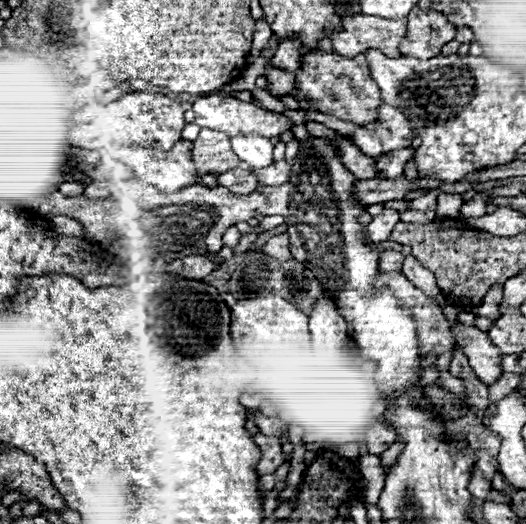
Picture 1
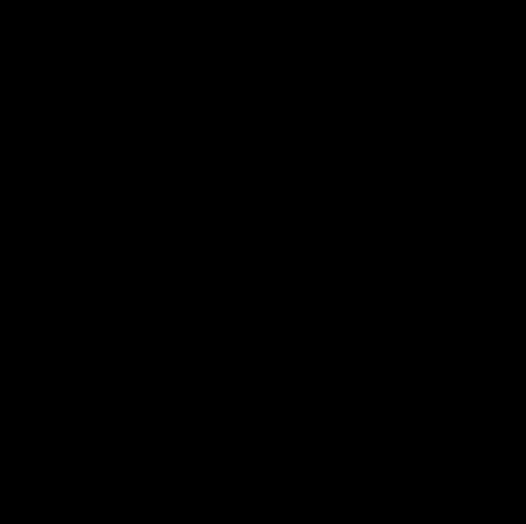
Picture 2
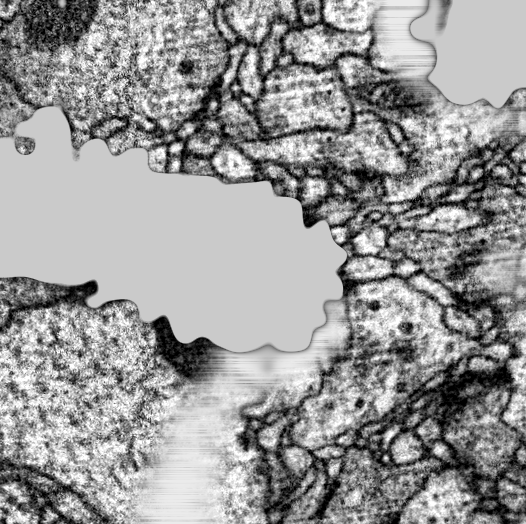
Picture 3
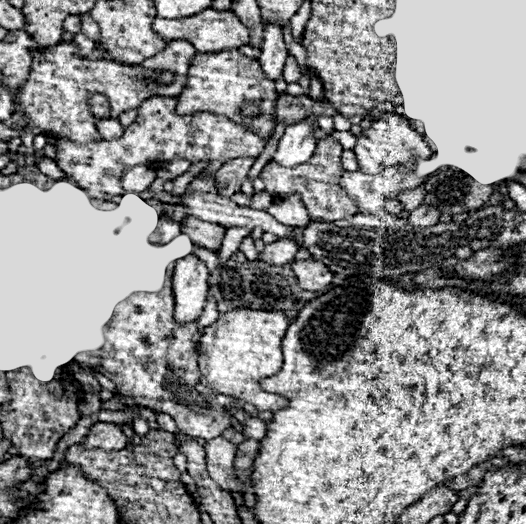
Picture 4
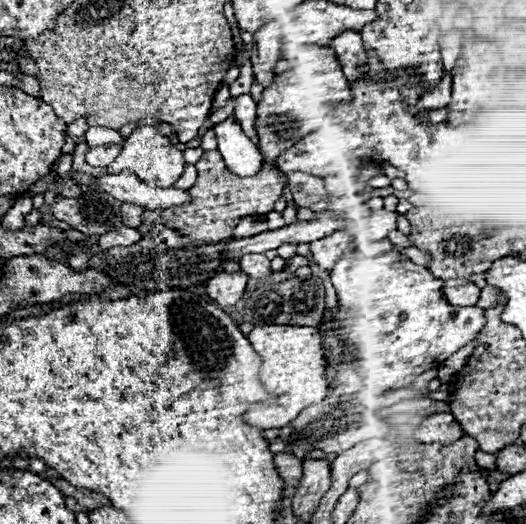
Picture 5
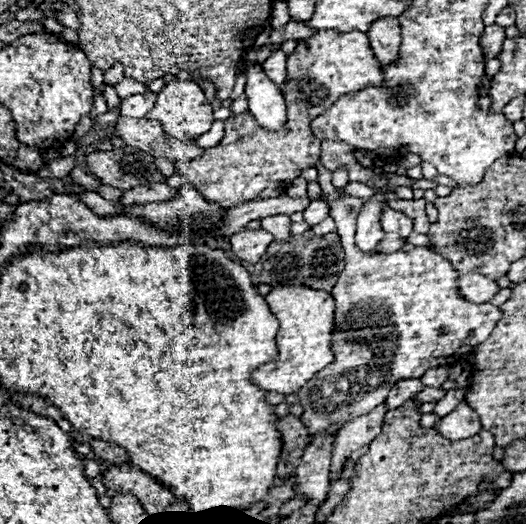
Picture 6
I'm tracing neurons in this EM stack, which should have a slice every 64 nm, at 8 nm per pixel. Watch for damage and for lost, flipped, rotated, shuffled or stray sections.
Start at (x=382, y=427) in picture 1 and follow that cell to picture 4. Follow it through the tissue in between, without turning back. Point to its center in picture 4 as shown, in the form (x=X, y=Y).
(x=107, y=437)

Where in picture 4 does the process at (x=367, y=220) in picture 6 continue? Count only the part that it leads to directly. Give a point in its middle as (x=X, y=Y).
(x=190, y=275)

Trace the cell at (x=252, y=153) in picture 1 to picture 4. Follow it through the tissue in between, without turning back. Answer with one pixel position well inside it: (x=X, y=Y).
(x=297, y=144)

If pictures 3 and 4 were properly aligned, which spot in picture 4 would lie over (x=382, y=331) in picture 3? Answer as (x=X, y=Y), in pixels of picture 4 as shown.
(x=136, y=318)

